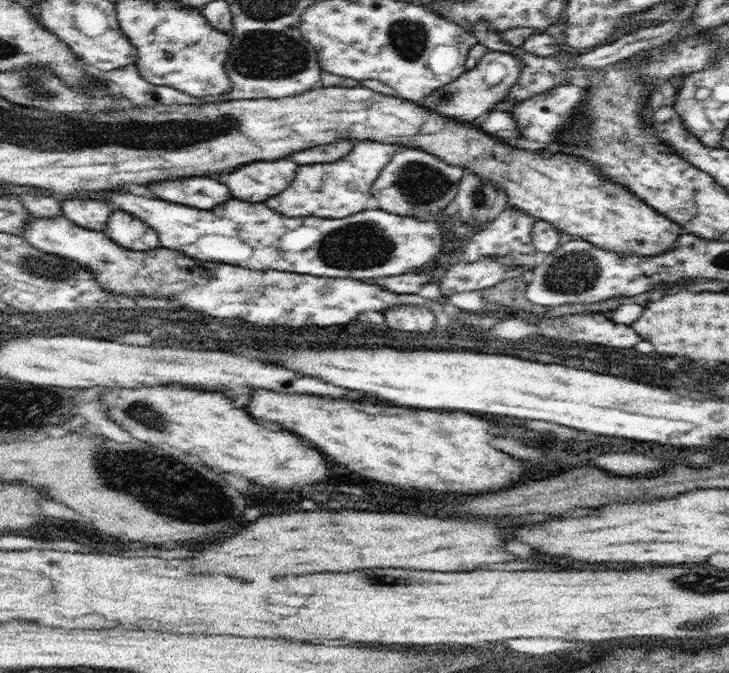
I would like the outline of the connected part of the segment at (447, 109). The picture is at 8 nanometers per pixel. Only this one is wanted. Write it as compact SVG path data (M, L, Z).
M488 50L472 70L464 71L456 81L433 90L419 105L443 114L443 117L472 123L484 112L496 109L497 102L501 101L509 93L509 88L518 82L522 69L523 60L519 60L513 54Z

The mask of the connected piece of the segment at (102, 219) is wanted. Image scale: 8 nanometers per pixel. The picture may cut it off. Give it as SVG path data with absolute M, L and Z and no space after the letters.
M61 198L63 215L84 229L101 231L114 209L99 199Z

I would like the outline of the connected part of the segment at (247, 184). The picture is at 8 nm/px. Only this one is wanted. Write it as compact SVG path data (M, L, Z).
M282 157L275 161L258 161L238 166L227 174L226 186L233 198L259 203L280 194L294 180L298 164L292 158Z

